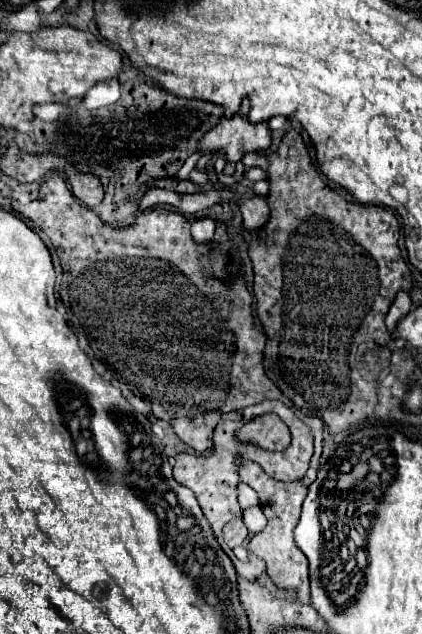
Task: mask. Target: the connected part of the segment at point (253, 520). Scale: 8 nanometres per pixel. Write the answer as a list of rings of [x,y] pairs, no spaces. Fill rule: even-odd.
[[[249,507],[249,509],[245,509],[243,511],[243,521],[245,521],[247,529],[249,529],[249,535],[257,535],[259,531],[263,531],[263,527],[267,523],[261,507]]]

